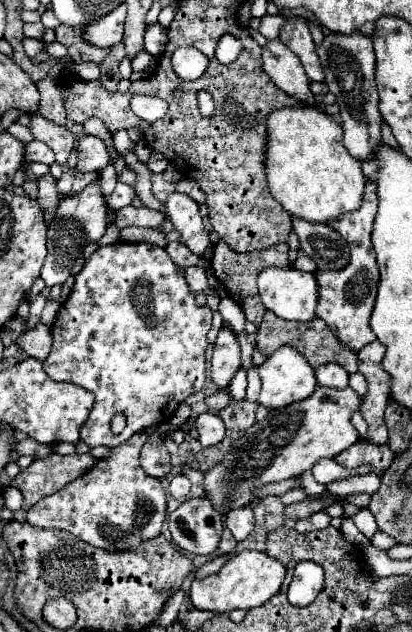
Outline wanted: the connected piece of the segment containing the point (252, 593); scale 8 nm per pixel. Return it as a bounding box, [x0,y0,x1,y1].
[189,550,287,614]

